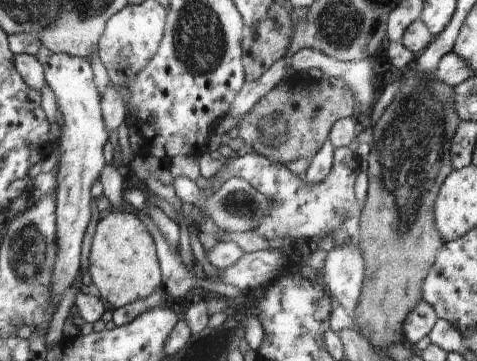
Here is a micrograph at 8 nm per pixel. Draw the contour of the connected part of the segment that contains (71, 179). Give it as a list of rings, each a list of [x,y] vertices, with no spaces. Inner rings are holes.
[[[42,46],[35,55],[43,67],[46,83],[56,94],[57,104],[63,115],[64,125],[58,141],[59,168],[57,169],[57,188],[55,191],[55,210],[57,217],[57,258],[51,275],[51,292],[62,299],[62,291],[71,287],[70,283],[80,267],[80,245],[90,221],[90,189],[100,171],[106,167],[102,147],[108,139],[105,120],[101,114],[101,95],[93,81],[90,61],[76,55],[54,53]]]

